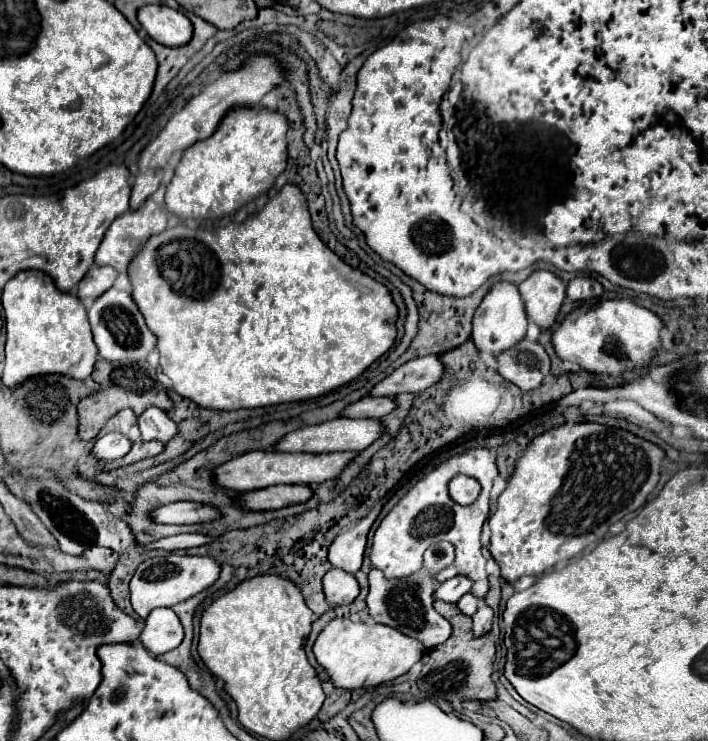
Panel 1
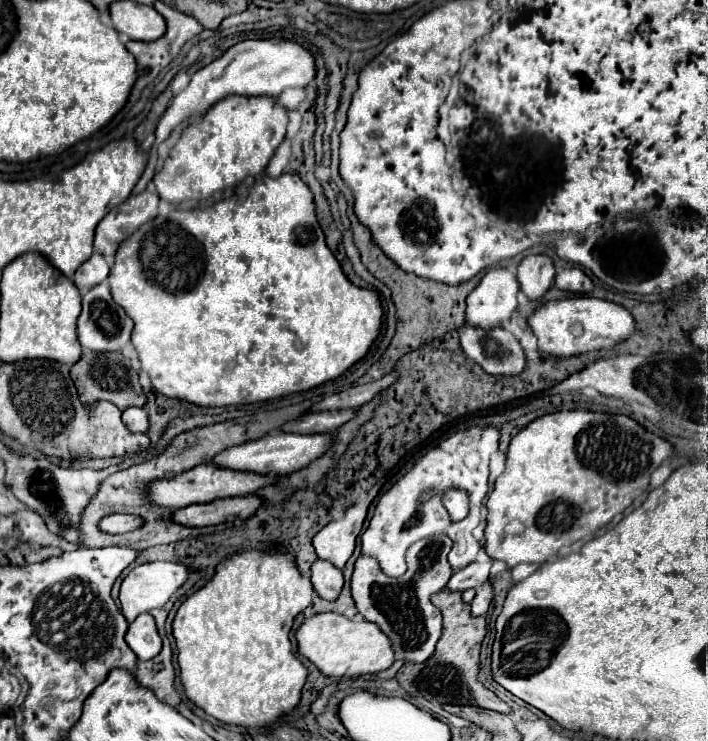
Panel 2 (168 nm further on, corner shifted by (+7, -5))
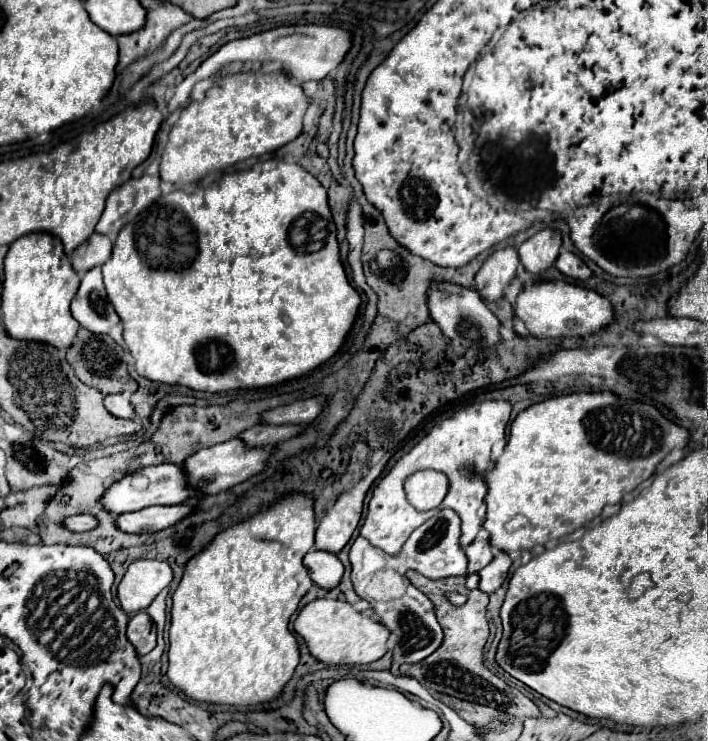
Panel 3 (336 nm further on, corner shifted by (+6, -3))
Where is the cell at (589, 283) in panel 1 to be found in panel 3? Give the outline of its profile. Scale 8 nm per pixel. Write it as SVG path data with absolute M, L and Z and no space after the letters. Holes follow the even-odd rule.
M562 250L562 252L560 252L558 262L556 262L556 268L558 268L562 274L574 278L574 280L588 280L590 274L592 274L592 270L584 264L584 260L582 260L578 254L570 252L570 250Z

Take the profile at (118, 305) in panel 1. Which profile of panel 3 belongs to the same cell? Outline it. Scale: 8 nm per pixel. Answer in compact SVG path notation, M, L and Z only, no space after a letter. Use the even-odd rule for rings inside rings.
M100 268L84 272L80 288L72 300L72 316L80 326L94 334L108 334L110 326L120 322L106 296Z

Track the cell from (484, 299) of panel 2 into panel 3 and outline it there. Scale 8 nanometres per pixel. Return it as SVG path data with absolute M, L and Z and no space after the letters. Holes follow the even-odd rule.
M506 246L494 250L476 274L476 290L486 302L494 302L504 296L504 288L516 276L520 258L516 248Z

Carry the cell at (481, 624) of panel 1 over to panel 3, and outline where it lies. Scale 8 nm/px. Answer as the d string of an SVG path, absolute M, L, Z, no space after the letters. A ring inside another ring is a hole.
M498 552L494 556L494 560L480 570L480 586L478 588L486 594L496 592L502 586L502 582L506 580L510 566L512 566L510 556L506 552Z

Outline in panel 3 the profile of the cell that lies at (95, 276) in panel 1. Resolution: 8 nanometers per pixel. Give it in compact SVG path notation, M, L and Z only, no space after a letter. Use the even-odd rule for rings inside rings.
M94 232L86 242L82 242L74 252L72 252L72 266L76 272L84 274L86 270L94 266L102 266L112 254L112 240L106 238L104 234Z

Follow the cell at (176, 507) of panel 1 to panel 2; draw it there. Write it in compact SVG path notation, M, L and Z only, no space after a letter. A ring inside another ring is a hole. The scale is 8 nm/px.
M113 514L101 520L101 530L109 532L109 534L119 534L119 532L129 532L133 528L141 528L143 520L141 516L133 516L133 514Z

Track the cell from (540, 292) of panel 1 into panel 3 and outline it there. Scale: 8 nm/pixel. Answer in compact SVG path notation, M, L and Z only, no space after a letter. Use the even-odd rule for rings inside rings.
M544 228L544 230L536 232L534 236L530 236L518 248L520 262L524 264L524 268L528 272L542 274L556 262L560 246L562 246L562 234L554 228Z

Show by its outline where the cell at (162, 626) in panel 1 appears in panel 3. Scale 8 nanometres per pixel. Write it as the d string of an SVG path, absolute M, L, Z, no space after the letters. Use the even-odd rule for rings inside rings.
M138 612L128 622L128 640L134 644L140 656L148 654L156 646L156 624L146 612Z

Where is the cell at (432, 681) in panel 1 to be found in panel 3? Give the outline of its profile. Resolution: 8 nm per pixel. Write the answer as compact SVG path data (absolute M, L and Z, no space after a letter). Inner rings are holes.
M408 570L408 580L424 594L432 600L434 604L434 612L436 618L444 630L444 642L442 646L428 656L426 660L418 662L418 664L404 664L400 670L404 674L410 674L412 678L416 678L424 688L428 688L430 692L444 692L468 702L476 702L476 704L484 704L490 708L496 708L500 712L508 712L510 716L516 718L526 718L526 716L540 716L538 706L526 698L518 688L510 686L508 682L500 680L500 676L496 676L492 670L488 670L484 666L484 646L488 640L488 620L486 620L486 606L488 606L488 594L482 594L478 588L476 590L466 590L464 576L450 576L450 578L442 578L442 580L430 580L414 570ZM446 592L460 592L468 596L468 602L464 606L454 606L448 602L448 598L444 596Z

